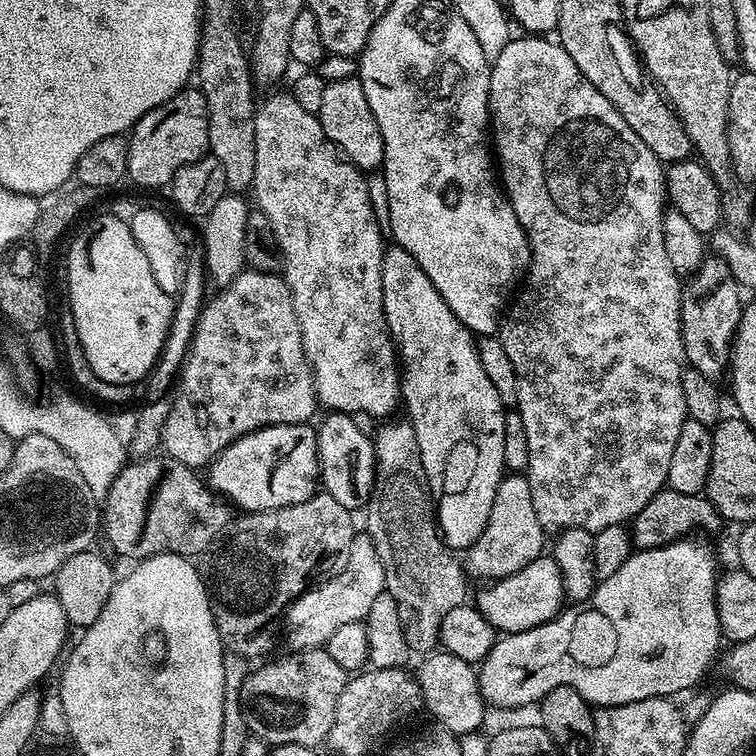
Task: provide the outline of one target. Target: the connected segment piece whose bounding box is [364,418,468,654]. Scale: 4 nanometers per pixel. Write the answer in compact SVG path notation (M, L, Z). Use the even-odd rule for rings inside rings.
M401 418L389 419L381 426L377 432L374 432L374 443L376 446L376 485L372 488L372 499L366 505L366 513L368 517L365 518L364 524L366 527L366 535L372 539L374 550L378 554L378 558L382 562L382 570L384 571L384 586L386 591L394 598L394 602L398 602L398 618L402 618L402 634L406 634L406 646L409 653L428 654L433 651L440 643L440 627L442 626L442 618L446 618L446 614L450 614L450 610L454 610L454 606L465 603L468 592L468 584L464 581L466 577L466 568L463 563L456 561L457 553L451 548L444 545L444 538L440 535L439 527L436 523L436 506L434 497L432 495L432 487L428 485L426 478L426 470L422 466L422 458L418 450L418 438L414 434L411 423L407 419Z

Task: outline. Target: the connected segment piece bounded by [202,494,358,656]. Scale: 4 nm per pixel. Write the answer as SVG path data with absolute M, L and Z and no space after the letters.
M317 494L294 506L235 517L231 527L208 549L208 561L202 564L216 629L229 653L260 656L275 646L275 634L264 631L308 591L308 579L316 567L320 564L324 574L335 574L346 566L350 542L358 535L352 516L349 508L334 502L334 498Z

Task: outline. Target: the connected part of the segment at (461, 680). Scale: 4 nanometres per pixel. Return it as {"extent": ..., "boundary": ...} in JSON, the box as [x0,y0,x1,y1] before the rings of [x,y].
{"extent":[414,650,486,738],"boundary":[[[443,650],[433,651],[425,655],[420,669],[414,675],[420,683],[420,694],[423,707],[437,720],[439,727],[445,732],[459,738],[471,732],[480,732],[484,724],[486,705],[480,694],[480,678],[477,669],[462,658],[454,658],[454,654]]]}

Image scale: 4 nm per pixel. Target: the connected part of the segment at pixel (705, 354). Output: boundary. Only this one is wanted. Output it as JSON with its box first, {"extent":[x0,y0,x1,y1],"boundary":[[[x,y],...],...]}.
{"extent":[680,254,742,382],"boundary":[[[715,254],[705,255],[704,260],[683,281],[680,290],[680,325],[682,346],[687,367],[715,382],[722,381],[730,368],[732,342],[740,324],[742,289],[730,274],[730,266]]]}

